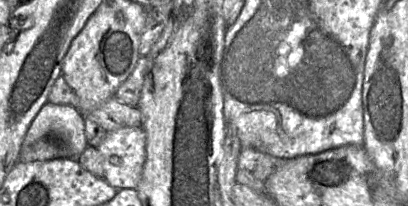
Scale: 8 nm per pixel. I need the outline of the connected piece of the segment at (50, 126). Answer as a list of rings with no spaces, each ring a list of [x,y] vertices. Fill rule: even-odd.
[[[46,102],[31,123],[22,148],[30,147],[45,138],[55,138],[64,143],[69,149],[70,157],[67,158],[77,158],[88,145],[85,136],[85,116],[75,107]]]

